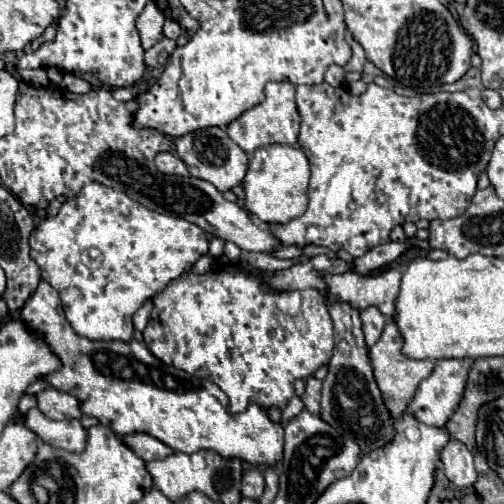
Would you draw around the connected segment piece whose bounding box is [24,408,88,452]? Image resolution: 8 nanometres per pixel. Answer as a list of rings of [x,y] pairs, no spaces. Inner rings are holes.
[[[38,408],[28,410],[24,420],[26,420],[26,426],[34,430],[46,444],[52,444],[68,452],[82,452],[86,448],[88,430],[80,424],[80,420],[56,422],[56,420],[42,416]]]

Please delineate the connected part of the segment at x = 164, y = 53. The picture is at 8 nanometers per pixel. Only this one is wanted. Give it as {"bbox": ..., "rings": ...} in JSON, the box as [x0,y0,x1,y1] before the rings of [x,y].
{"bbox":[144,38,176,68],"rings":[[[162,38],[156,46],[152,46],[150,50],[146,50],[146,56],[144,56],[146,66],[150,66],[150,68],[162,68],[166,64],[170,52],[174,52],[174,48],[176,48],[174,40]]]}

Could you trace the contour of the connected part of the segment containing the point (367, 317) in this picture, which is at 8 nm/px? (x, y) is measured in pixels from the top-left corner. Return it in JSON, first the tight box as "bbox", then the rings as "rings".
{"bbox":[360,308,384,346],"rings":[[[366,308],[360,312],[360,320],[362,320],[362,330],[366,336],[366,346],[372,346],[384,328],[384,316],[378,312],[378,308]]]}

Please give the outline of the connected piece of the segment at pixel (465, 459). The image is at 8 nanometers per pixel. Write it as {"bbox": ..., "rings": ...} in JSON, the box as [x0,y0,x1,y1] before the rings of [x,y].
{"bbox":[440,440,478,488],"rings":[[[450,440],[440,458],[444,464],[444,474],[454,486],[468,488],[476,482],[478,474],[474,470],[474,456],[460,440]]]}

